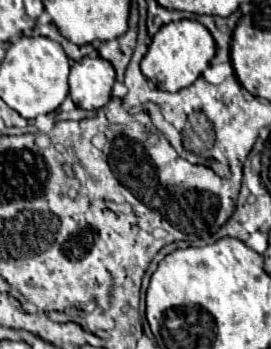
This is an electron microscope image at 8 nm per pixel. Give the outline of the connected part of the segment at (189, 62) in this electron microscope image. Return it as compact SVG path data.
M184 18L184 20L162 26L154 34L148 52L140 62L140 68L142 68L142 74L148 80L152 80L160 90L178 92L178 90L190 86L210 66L214 52L216 52L216 42L214 42L212 34L208 32L208 28L204 28L196 20Z

